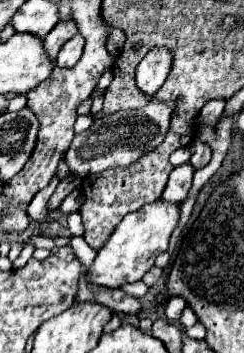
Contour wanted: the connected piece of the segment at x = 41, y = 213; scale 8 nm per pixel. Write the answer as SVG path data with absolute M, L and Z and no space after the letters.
M53 177L53 181L51 181L41 193L37 193L37 197L33 197L33 201L29 203L29 215L31 215L31 219L37 221L39 225L45 225L45 223L51 219L51 217L49 217L49 209L47 209L47 201L49 201L49 197L53 195L57 183L59 183L59 179Z

